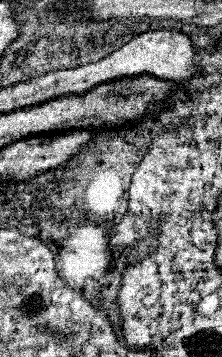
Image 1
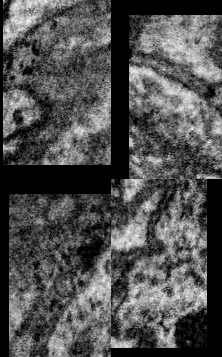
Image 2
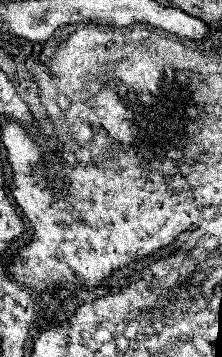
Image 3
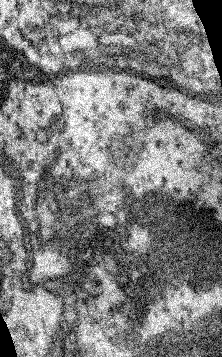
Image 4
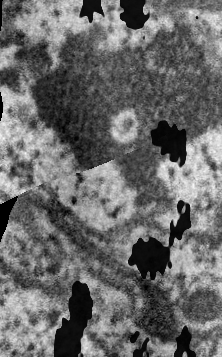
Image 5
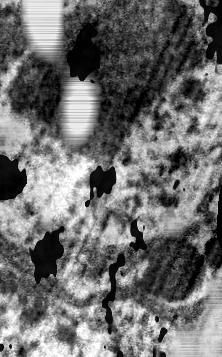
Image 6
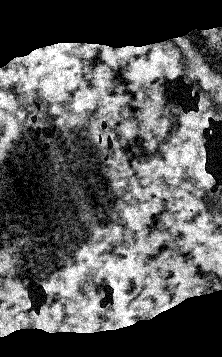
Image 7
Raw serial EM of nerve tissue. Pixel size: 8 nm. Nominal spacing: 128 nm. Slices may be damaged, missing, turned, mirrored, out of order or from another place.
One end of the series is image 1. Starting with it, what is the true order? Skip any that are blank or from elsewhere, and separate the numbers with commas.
1, 2, 3, 4, 5, 6, 7

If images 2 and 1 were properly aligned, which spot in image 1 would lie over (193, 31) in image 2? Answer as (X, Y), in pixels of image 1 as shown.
(62, 194)

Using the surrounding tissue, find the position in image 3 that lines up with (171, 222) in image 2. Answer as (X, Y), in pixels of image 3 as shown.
(22, 234)

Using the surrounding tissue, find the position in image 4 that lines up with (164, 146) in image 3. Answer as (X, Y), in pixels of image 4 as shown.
(174, 214)

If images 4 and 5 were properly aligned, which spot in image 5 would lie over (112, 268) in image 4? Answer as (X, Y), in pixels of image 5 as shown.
(154, 110)

